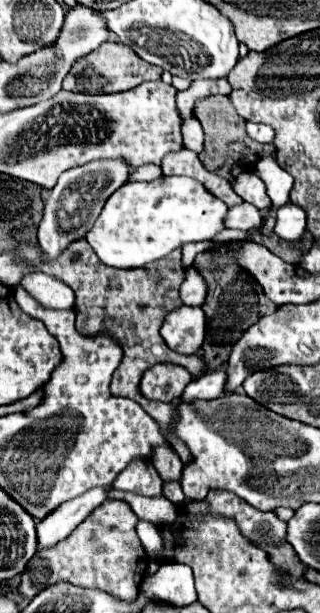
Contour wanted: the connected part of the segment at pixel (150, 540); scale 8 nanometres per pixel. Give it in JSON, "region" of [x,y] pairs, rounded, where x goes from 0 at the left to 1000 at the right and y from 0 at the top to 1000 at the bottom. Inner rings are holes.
{"region":[[[434,847],[428,850],[428,873],[434,873],[434,879],[441,879],[441,886],[447,886],[447,892],[453,892],[453,899],[466,905],[484,905],[484,902],[503,902],[509,899],[509,889],[503,889],[509,879],[497,873],[491,856]]]}

